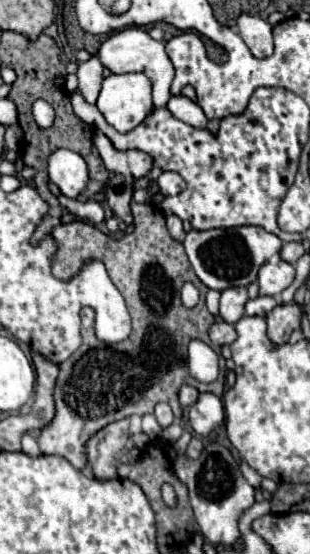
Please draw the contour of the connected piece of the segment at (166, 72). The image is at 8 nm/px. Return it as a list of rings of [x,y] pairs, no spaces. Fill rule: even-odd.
[[[125,28],[125,30],[119,30],[115,34],[111,34],[99,48],[99,60],[105,68],[109,68],[113,74],[125,74],[125,72],[143,72],[147,74],[147,78],[151,80],[153,84],[153,104],[155,108],[161,108],[167,104],[167,100],[171,98],[171,80],[175,76],[175,68],[173,68],[173,62],[169,60],[167,52],[165,52],[165,44],[159,42],[159,40],[153,40],[149,36],[147,30],[143,28]]]

